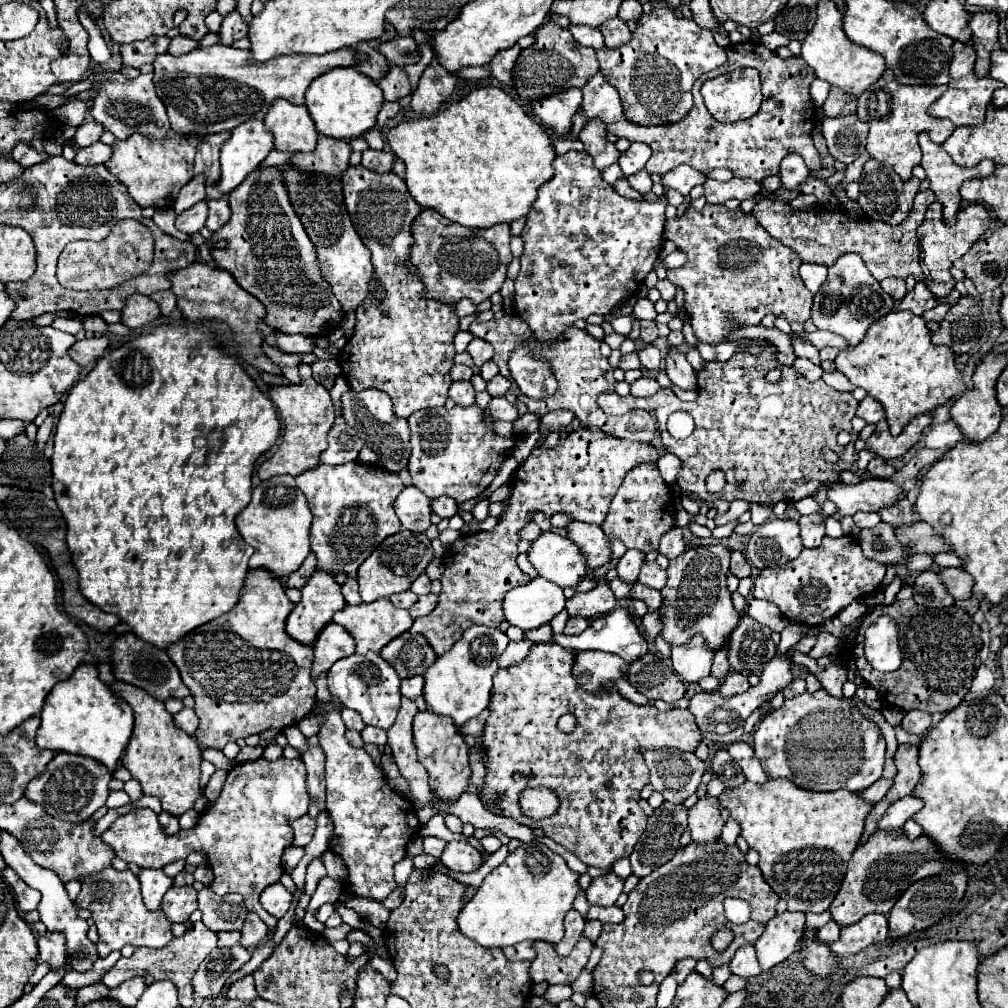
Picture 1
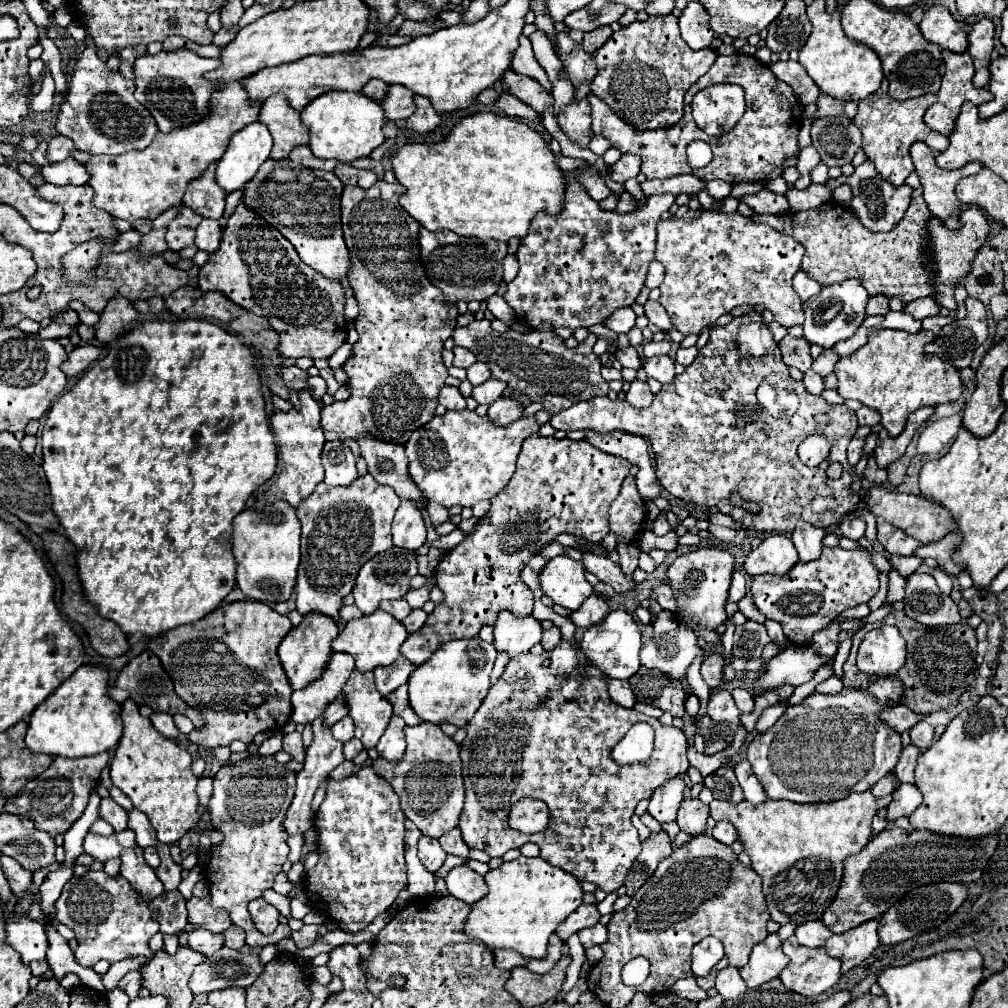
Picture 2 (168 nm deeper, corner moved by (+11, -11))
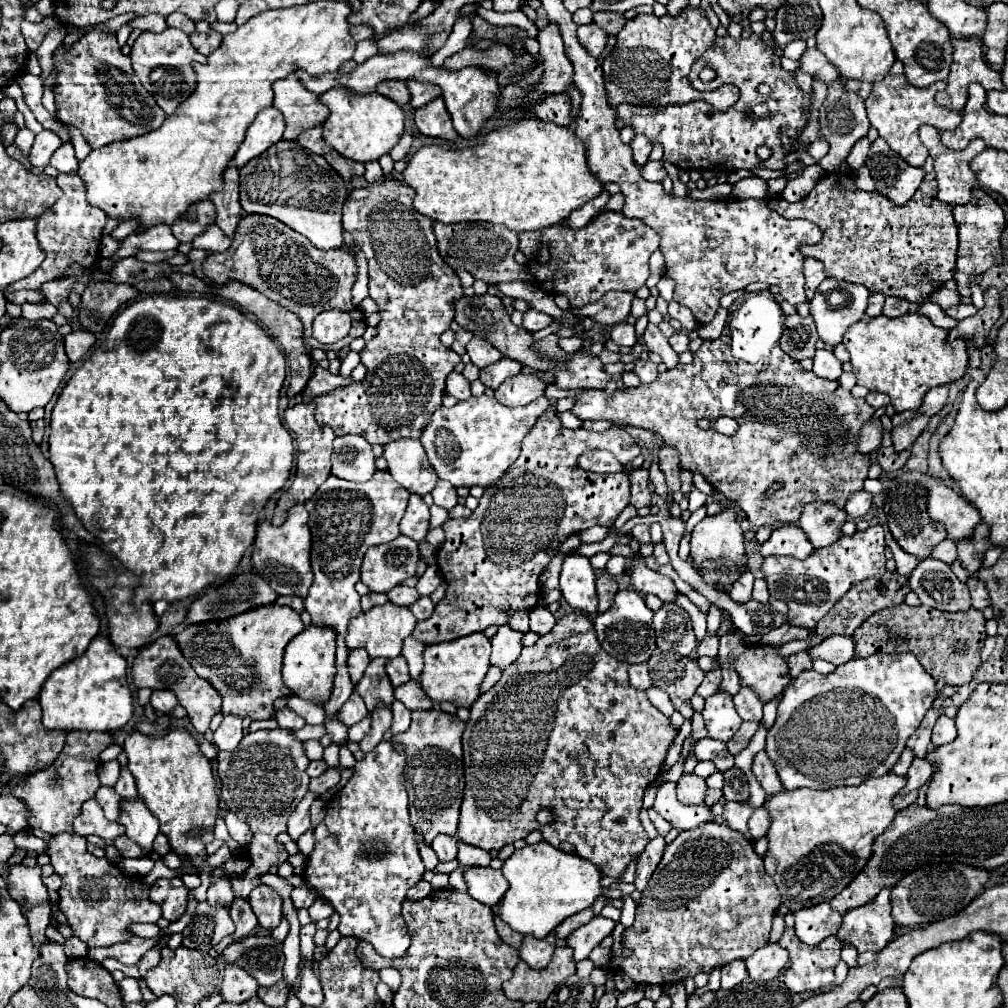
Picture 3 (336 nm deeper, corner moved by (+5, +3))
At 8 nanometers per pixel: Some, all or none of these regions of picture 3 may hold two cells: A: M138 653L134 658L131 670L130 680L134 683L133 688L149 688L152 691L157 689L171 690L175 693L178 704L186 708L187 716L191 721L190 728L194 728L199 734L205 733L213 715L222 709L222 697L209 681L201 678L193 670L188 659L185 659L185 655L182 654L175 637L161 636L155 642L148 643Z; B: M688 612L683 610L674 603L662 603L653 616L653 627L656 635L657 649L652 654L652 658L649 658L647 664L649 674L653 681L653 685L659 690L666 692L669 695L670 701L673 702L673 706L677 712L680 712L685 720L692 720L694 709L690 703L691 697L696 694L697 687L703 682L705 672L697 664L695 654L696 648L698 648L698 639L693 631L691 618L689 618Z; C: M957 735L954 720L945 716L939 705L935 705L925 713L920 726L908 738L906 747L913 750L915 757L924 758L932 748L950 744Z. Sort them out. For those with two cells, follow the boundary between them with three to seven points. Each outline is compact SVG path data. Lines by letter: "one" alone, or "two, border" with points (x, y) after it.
A: one
B: two, border (657, 649), (669, 650), (682, 656), (692, 655)
C: two, border (942, 712), (931, 730), (931, 748)

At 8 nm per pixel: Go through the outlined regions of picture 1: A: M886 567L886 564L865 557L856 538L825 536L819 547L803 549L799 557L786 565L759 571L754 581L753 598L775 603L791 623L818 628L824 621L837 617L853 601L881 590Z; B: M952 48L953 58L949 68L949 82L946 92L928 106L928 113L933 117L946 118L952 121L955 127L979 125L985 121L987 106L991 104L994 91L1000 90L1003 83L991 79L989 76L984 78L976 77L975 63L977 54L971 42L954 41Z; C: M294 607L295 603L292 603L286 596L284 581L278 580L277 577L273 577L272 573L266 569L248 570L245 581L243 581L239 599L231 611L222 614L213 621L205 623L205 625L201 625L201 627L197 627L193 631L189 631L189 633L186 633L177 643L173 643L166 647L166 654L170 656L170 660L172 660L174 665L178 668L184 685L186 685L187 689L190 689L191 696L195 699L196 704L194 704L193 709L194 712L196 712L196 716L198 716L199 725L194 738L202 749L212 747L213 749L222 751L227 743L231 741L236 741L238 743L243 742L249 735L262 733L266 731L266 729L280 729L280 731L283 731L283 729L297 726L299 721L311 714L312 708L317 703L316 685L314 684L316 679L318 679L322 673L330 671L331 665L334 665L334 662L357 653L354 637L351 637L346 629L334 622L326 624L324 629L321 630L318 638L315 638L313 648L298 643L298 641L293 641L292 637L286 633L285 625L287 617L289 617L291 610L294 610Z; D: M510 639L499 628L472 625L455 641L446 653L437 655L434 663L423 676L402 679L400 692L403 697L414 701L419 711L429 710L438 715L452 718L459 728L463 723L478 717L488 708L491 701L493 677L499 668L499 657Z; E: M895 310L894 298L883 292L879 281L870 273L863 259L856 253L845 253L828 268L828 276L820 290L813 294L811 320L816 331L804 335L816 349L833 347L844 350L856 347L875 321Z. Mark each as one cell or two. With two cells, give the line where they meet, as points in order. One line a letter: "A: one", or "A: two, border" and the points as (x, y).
A: one
B: one
C: two, border (313, 648), (310, 677), (314, 681)
D: two, border (423, 676), (422, 696), (427, 709)
E: two, border (817, 330), (827, 330), (838, 334), (849, 346)

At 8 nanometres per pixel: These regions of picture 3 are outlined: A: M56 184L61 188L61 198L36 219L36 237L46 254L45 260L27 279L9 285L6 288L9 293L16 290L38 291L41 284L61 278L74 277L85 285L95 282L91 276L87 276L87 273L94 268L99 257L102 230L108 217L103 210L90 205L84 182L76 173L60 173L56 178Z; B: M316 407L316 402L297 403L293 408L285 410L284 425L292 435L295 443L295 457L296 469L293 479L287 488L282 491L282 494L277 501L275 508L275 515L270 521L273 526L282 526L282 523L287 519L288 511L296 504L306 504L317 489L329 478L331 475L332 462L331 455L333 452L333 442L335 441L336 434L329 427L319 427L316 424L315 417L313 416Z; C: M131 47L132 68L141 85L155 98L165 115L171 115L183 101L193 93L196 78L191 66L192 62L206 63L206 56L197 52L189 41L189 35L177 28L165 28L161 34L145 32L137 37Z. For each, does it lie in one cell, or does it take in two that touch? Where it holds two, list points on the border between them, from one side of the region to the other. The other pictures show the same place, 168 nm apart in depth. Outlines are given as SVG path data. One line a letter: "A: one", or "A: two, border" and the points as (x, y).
A: one
B: one
C: one

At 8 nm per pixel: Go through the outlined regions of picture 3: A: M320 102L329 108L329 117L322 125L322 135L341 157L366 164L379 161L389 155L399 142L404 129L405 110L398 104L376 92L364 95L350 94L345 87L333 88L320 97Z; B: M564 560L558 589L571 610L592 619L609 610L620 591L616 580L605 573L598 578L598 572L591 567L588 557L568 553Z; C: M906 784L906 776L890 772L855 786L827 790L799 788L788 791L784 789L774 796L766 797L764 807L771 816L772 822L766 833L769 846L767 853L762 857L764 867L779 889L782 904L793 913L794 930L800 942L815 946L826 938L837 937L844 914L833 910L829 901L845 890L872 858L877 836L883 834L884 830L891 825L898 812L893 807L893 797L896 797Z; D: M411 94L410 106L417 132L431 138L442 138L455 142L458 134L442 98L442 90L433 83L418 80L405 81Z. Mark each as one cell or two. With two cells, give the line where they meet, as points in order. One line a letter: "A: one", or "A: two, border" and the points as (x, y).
A: one
B: two, border (596, 576), (595, 588), (598, 612)
C: two, border (828, 903), (822, 901), (815, 905), (792, 911)
D: two, border (441, 97), (435, 97), (413, 110)

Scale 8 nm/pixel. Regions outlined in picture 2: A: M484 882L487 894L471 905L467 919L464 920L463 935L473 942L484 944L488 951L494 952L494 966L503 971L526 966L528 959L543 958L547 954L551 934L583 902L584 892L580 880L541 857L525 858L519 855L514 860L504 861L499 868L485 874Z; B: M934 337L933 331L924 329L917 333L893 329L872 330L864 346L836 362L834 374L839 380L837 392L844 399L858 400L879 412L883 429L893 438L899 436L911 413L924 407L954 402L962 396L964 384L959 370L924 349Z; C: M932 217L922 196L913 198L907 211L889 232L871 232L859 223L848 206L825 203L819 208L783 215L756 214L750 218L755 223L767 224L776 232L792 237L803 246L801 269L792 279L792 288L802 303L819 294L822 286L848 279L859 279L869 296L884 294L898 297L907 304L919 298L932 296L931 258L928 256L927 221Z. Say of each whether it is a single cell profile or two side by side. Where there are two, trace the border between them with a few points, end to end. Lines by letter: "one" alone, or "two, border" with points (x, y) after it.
A: two, border (494, 952), (496, 950), (514, 950), (527, 959)
B: one
C: two, border (801, 269), (812, 277), (822, 285)

